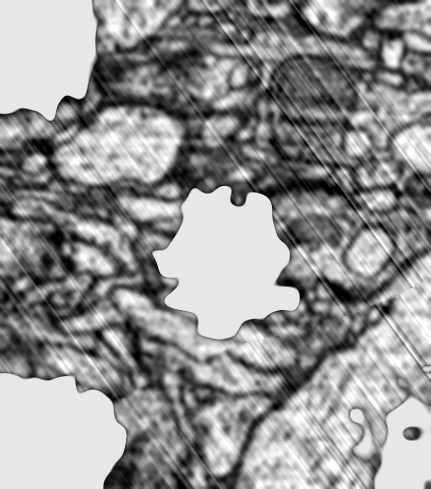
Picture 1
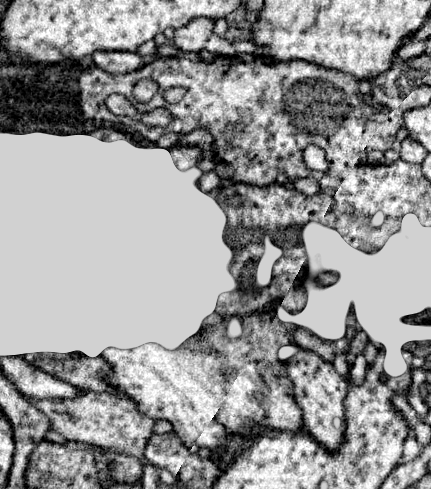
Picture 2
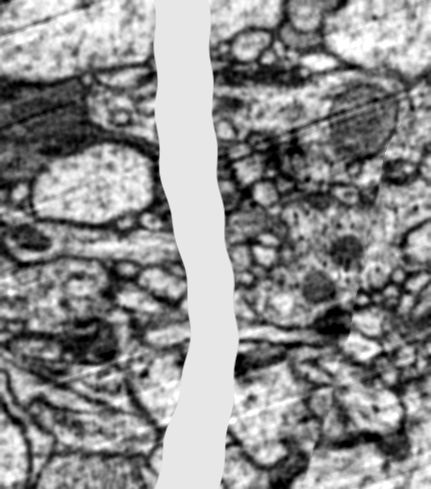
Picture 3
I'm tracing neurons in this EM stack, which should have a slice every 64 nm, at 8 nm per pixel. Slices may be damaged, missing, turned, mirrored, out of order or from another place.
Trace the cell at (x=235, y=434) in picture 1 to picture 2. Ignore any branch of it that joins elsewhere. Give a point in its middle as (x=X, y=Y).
(x=165, y=451)

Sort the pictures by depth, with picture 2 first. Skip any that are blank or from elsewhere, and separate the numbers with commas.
2, 3, 1

